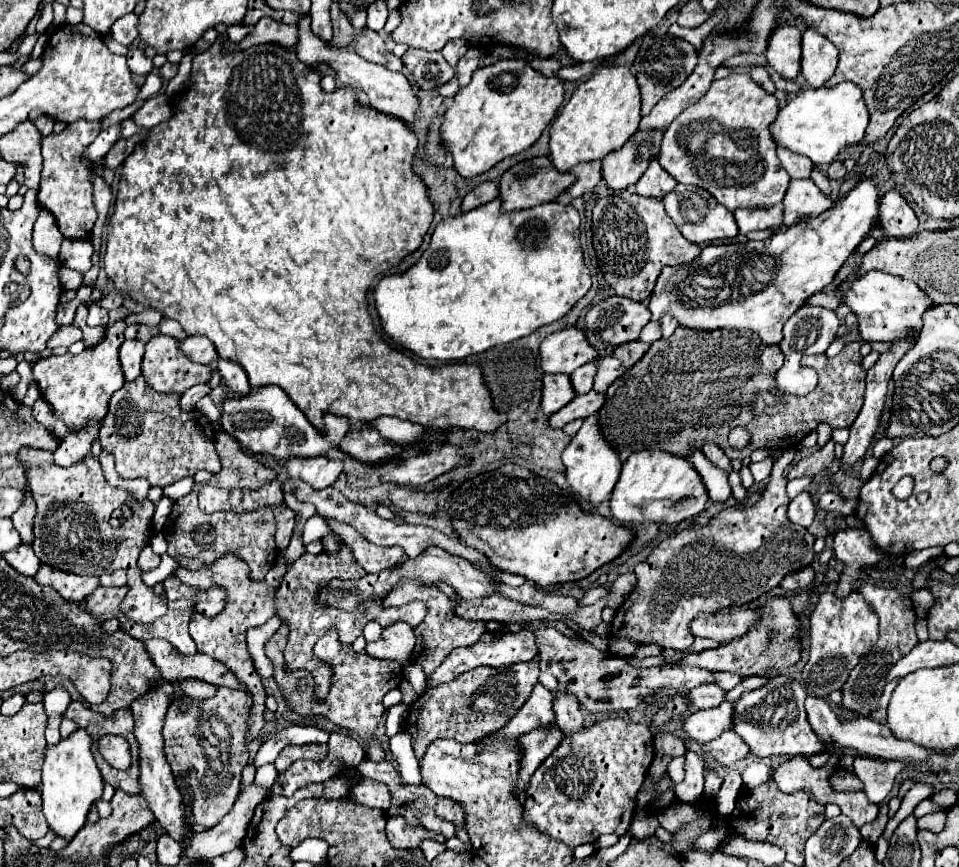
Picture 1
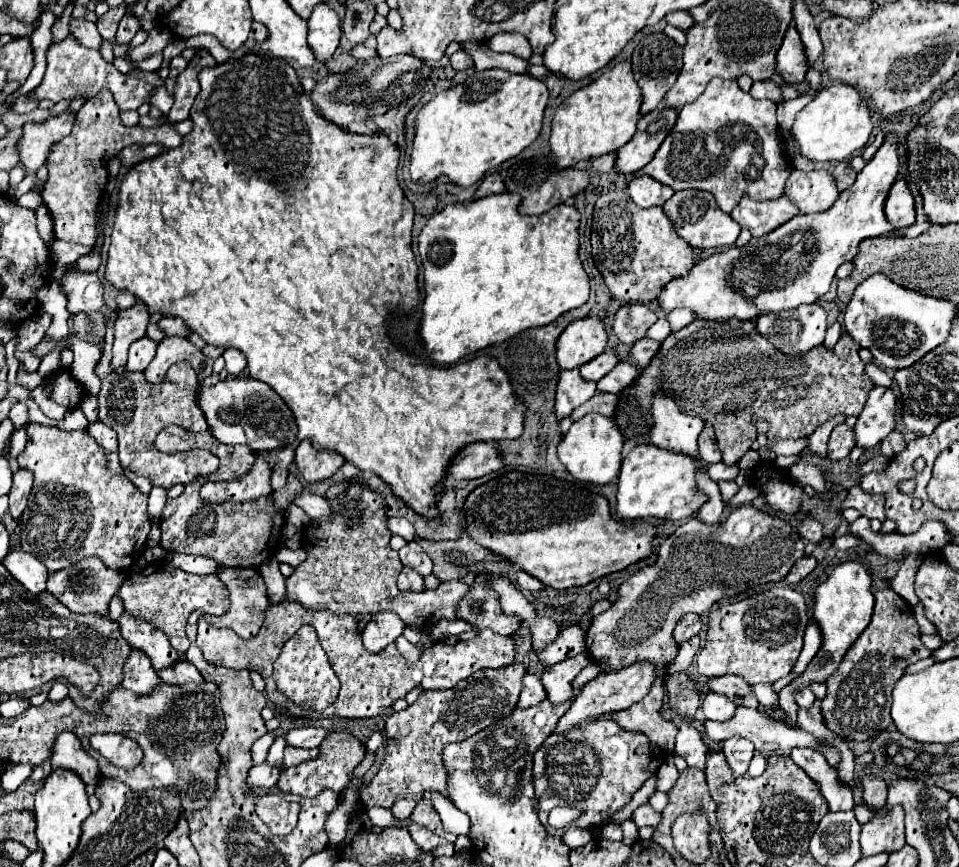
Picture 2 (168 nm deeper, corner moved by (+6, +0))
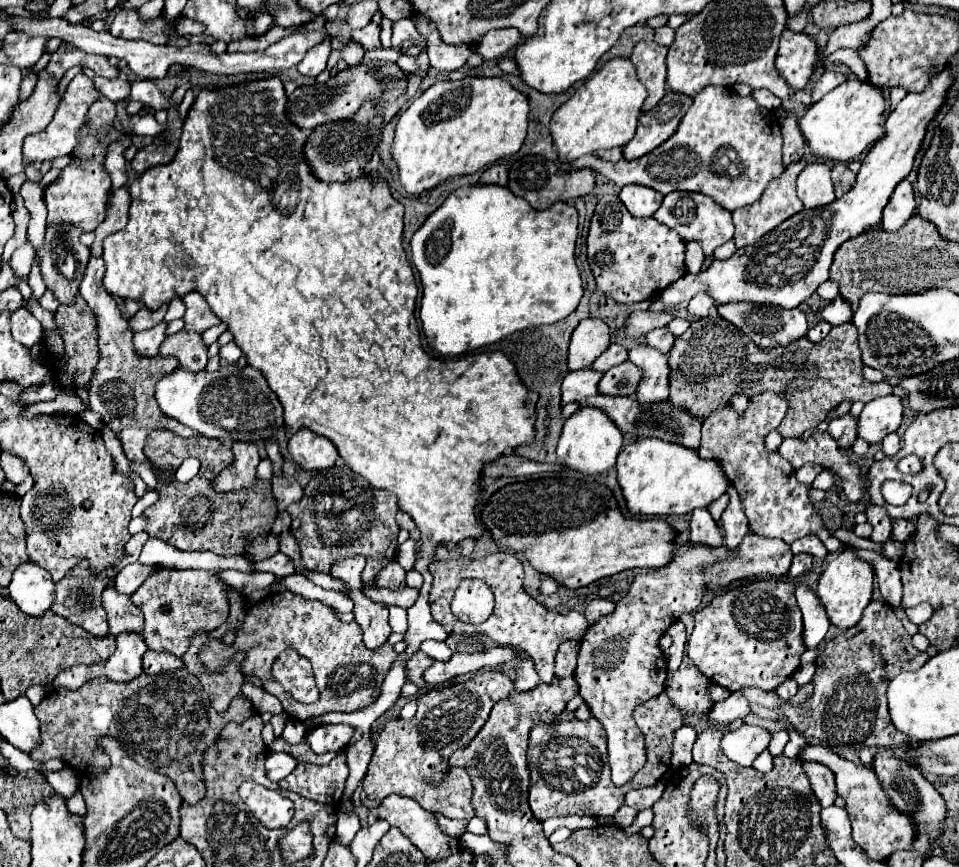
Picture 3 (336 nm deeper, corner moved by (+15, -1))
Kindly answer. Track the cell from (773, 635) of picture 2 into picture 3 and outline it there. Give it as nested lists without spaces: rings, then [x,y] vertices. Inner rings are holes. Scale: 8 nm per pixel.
[[[768,578],[748,582],[740,588],[734,588],[722,596],[716,596],[706,608],[694,614],[694,630],[688,636],[686,654],[690,662],[714,684],[724,686],[730,692],[736,692],[744,686],[754,686],[760,690],[774,690],[784,678],[792,676],[800,666],[800,656],[804,654],[802,634],[802,614],[796,604],[794,584]]]

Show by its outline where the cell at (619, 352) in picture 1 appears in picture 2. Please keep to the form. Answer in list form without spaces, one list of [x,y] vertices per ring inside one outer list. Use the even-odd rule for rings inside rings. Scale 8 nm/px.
[[[641,339],[633,345],[631,349],[631,361],[637,365],[637,367],[645,367],[649,365],[649,361],[655,357],[657,349],[661,347],[661,341],[653,341],[653,339]]]

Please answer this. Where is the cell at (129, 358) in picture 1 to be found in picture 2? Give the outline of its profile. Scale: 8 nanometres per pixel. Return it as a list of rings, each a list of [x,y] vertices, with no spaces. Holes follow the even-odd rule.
[[[143,337],[143,339],[135,341],[129,347],[127,369],[131,369],[131,371],[145,371],[149,367],[149,363],[153,361],[153,357],[155,357],[155,349],[157,349],[157,343],[153,339],[149,339],[149,337]]]

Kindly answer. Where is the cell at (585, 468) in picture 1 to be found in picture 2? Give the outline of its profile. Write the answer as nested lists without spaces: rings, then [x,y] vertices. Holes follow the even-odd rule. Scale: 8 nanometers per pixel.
[[[591,413],[575,421],[571,429],[563,435],[561,443],[557,445],[559,459],[567,467],[567,471],[577,481],[595,485],[605,485],[617,479],[621,467],[621,449],[623,449],[623,437],[617,429],[617,423],[611,417],[599,413]]]

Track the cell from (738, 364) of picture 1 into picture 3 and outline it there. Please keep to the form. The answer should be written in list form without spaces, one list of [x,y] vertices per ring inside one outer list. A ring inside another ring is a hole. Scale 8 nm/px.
[[[706,316],[690,324],[690,328],[676,338],[672,350],[668,352],[668,368],[670,368],[670,388],[674,388],[674,398],[684,398],[684,410],[690,412],[698,420],[706,420],[714,410],[726,408],[732,402],[734,394],[744,394],[746,398],[754,398],[766,390],[774,390],[778,396],[786,396],[790,408],[784,416],[784,420],[778,426],[780,436],[784,438],[800,438],[800,434],[808,428],[814,428],[820,424],[828,410],[838,406],[840,402],[870,402],[872,396],[888,396],[892,394],[892,386],[886,382],[868,382],[862,378],[862,358],[860,348],[856,342],[856,328],[846,322],[840,326],[834,326],[830,334],[814,344],[808,338],[800,338],[800,342],[792,346],[780,346],[780,348],[760,348],[756,346],[740,328],[736,328],[732,322],[720,318],[720,316]]]

